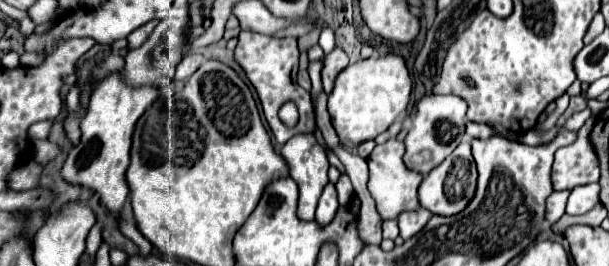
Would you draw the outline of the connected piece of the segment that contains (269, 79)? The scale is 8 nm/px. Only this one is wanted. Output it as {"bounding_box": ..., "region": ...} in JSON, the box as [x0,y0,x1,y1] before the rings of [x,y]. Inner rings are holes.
{"bounding_box":[235,32,315,144],"region":[[[241,32],[239,44],[235,48],[235,58],[247,72],[249,82],[257,88],[257,94],[263,104],[265,118],[271,126],[271,132],[279,144],[285,144],[289,138],[293,138],[297,132],[313,132],[315,130],[315,112],[311,106],[311,96],[307,90],[303,90],[293,80],[293,70],[299,66],[299,50],[295,38],[269,38],[257,32]],[[285,102],[295,102],[299,110],[299,122],[295,126],[285,126],[279,118],[279,108]]]}

